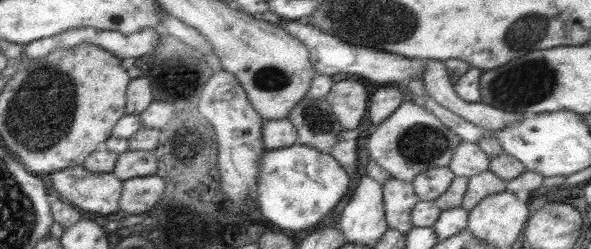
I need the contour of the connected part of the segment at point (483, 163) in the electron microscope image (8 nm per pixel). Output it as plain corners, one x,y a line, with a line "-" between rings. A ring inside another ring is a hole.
462,141
448,166
455,176
470,178
479,172
488,170
490,161
491,158
480,149
477,143

